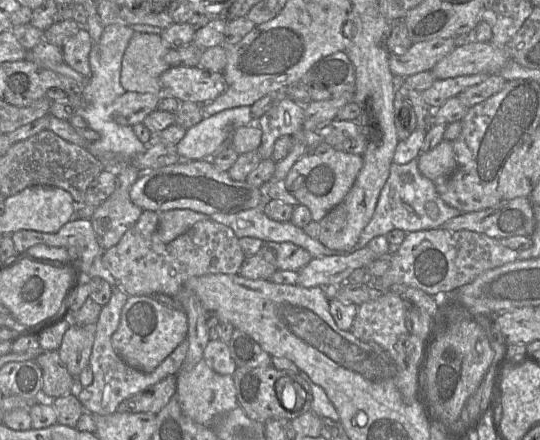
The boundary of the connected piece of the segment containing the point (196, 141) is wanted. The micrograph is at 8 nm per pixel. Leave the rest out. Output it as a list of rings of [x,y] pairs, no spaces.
[[[249,106],[227,109],[187,129],[177,145],[180,161],[211,160],[230,147],[230,138],[237,127],[258,126]]]

